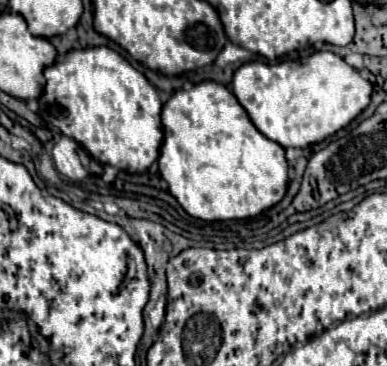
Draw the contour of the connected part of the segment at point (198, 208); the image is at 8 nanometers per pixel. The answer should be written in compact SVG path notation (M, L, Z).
M200 81L192 89L178 89L162 107L164 141L158 157L158 171L182 209L202 221L230 221L256 217L276 205L288 185L288 161L284 149L262 135L250 121L234 93L216 81Z

